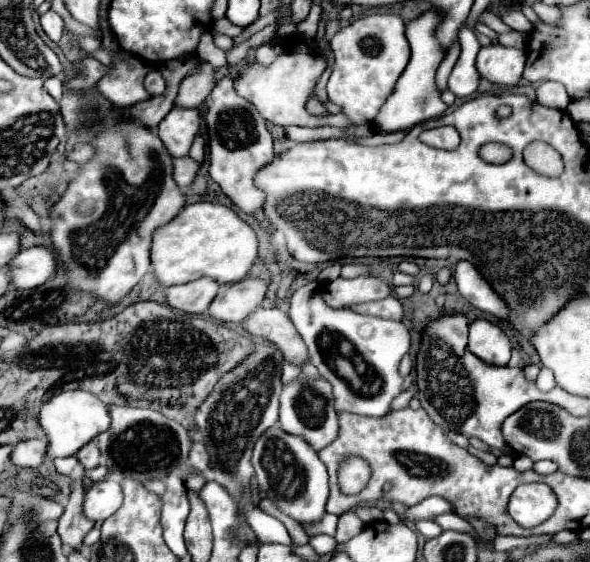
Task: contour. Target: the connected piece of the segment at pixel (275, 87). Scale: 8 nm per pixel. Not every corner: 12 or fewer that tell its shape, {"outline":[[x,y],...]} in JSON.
{"outline":[[293,44],[269,66],[241,66],[235,90],[267,122],[307,128],[353,124],[311,116],[325,60]]}

